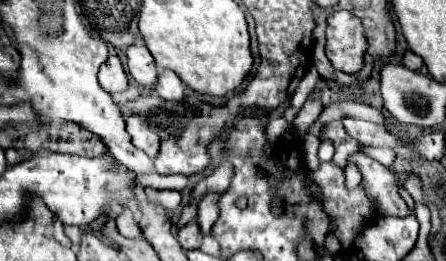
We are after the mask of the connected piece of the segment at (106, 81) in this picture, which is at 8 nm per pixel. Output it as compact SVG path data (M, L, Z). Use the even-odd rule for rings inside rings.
M110 55L110 57L102 63L98 79L100 79L100 85L102 85L110 95L128 89L128 77L126 77L126 73L124 73L124 69L122 69L120 59L114 57L114 55Z

